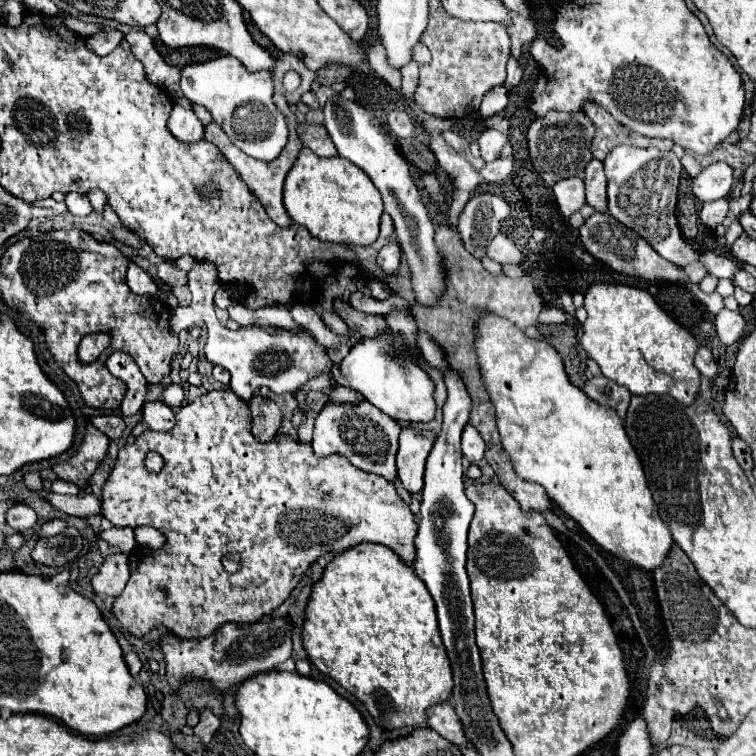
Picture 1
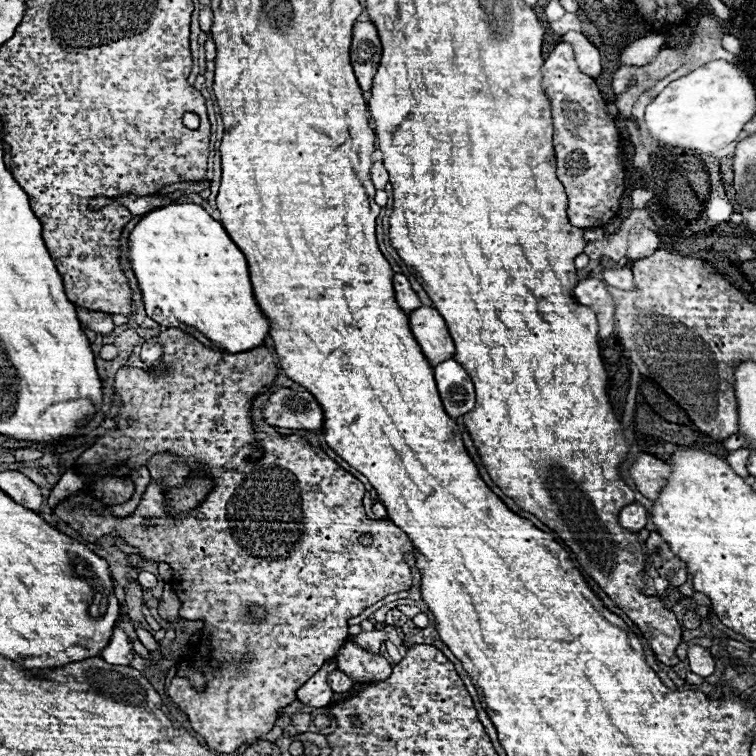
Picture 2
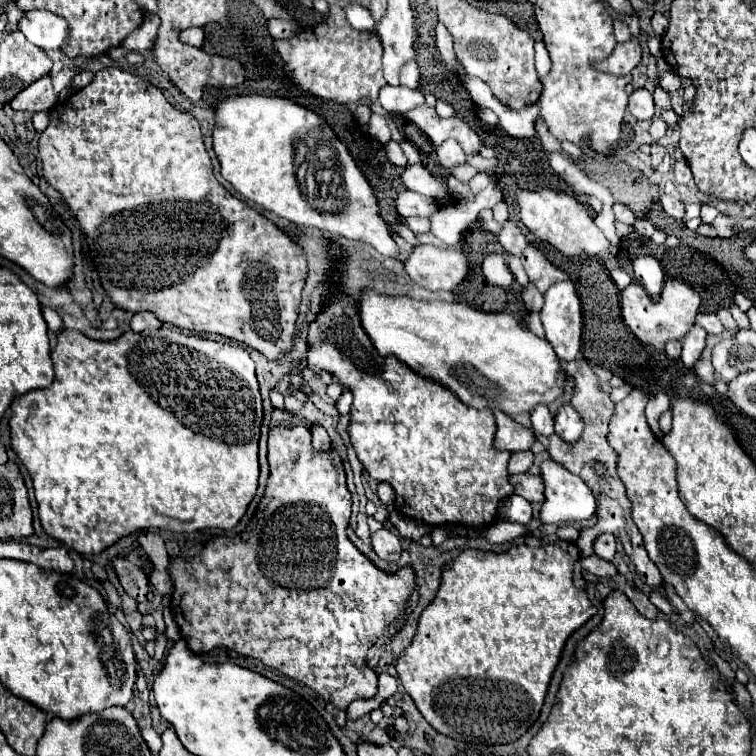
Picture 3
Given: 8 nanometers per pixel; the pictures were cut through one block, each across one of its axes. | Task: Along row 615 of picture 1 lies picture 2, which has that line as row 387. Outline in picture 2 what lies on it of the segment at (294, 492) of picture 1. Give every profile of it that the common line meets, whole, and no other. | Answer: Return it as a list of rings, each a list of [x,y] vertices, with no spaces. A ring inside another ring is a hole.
[[[178,328],[162,332],[158,342],[164,348],[160,362],[168,372],[158,374],[152,368],[142,370],[130,366],[116,372],[114,390],[122,402],[120,412],[114,418],[116,428],[96,438],[96,442],[68,466],[74,472],[84,474],[88,496],[84,494],[82,498],[80,490],[64,498],[54,508],[54,514],[78,530],[86,542],[114,536],[138,548],[142,560],[166,562],[176,572],[172,574],[172,588],[182,602],[180,618],[204,622],[190,666],[202,672],[206,688],[200,692],[188,678],[174,676],[166,694],[182,714],[188,716],[190,726],[206,740],[208,748],[230,754],[242,746],[252,746],[274,728],[274,722],[278,720],[276,712],[296,700],[296,690],[342,648],[348,638],[350,618],[362,614],[368,606],[390,594],[412,588],[412,572],[404,556],[412,554],[414,548],[396,524],[376,522],[366,516],[362,508],[362,496],[366,492],[364,484],[342,470],[322,448],[310,446],[295,434],[274,436],[260,440],[260,458],[248,460],[250,452],[254,452],[252,444],[258,444],[250,420],[252,402],[272,386],[278,374],[268,348],[258,346],[236,354],[218,352],[206,348],[194,336]],[[162,452],[178,456],[192,472],[206,470],[208,474],[216,474],[212,476],[214,488],[200,506],[192,512],[170,514],[160,482],[150,482],[146,486],[136,512],[126,518],[116,518],[106,504],[98,502],[90,486],[106,476],[122,478],[122,474],[126,476],[130,470],[146,466],[154,454]],[[146,517],[155,518],[158,524],[146,528],[142,524],[142,518]],[[362,534],[374,536],[372,546],[364,548],[358,544]],[[250,606],[266,610],[264,622],[254,622],[254,618],[250,618]]]

